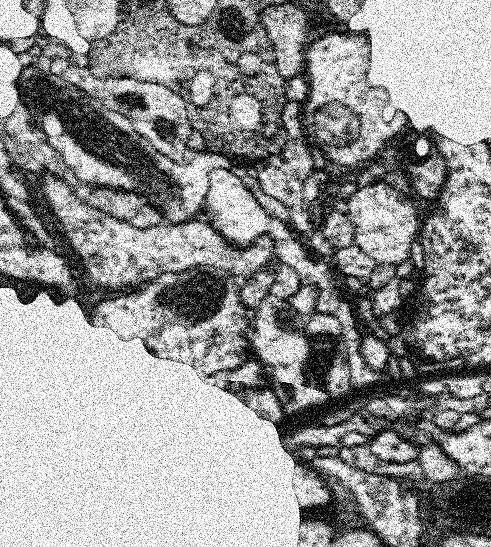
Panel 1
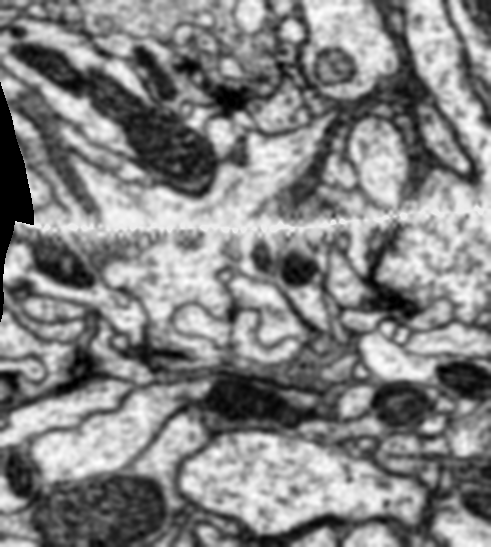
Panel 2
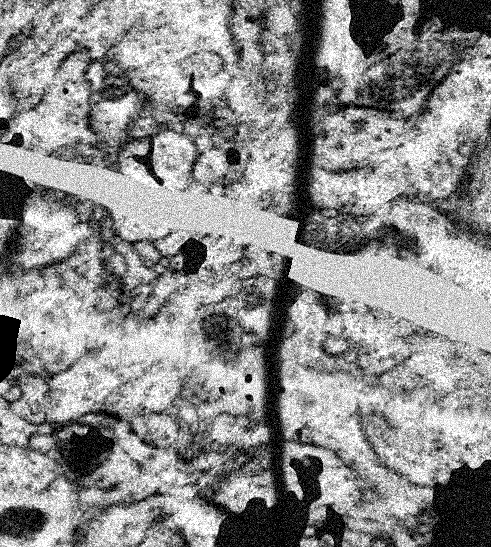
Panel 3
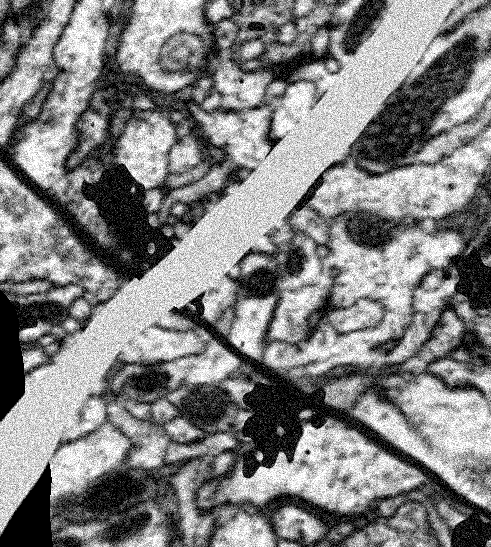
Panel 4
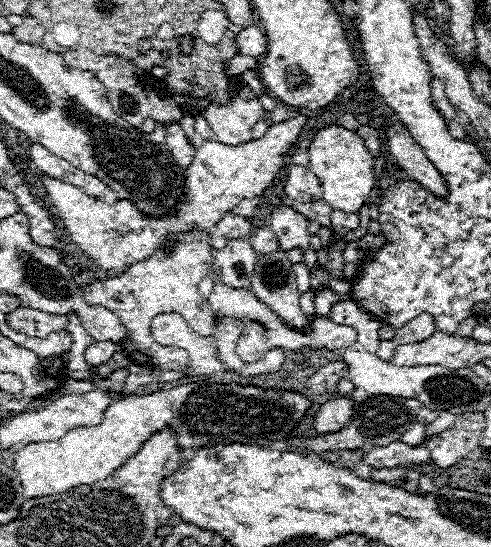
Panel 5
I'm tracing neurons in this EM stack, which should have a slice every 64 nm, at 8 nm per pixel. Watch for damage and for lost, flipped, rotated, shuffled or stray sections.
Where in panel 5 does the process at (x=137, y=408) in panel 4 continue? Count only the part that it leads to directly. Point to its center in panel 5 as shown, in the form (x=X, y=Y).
(x=444, y=421)

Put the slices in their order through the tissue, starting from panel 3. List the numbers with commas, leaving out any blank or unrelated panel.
3, 1, 4, 2, 5

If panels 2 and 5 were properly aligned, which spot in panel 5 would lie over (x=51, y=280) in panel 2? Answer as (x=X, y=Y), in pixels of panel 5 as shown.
(x=30, y=292)

